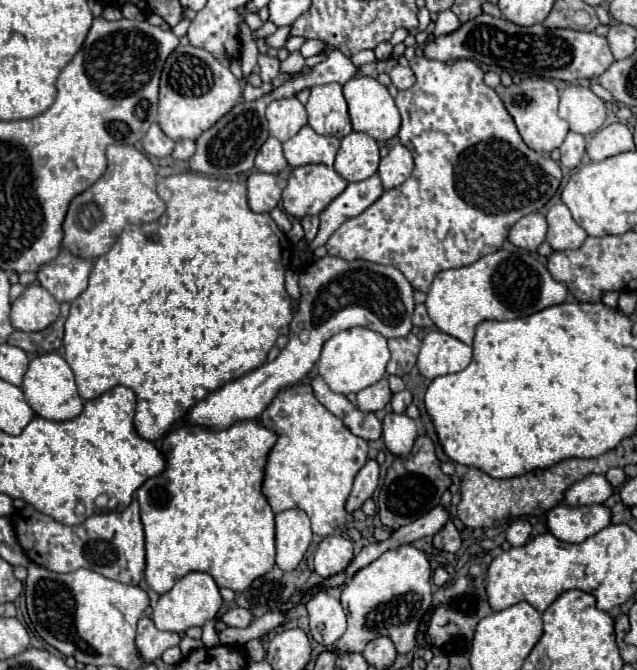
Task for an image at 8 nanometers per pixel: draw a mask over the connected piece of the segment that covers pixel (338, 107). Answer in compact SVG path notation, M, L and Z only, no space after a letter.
M338 83L312 87L310 89L310 99L306 103L306 109L308 109L308 125L316 133L320 133L320 135L332 135L326 129L326 117L332 111L338 111L346 119L346 125L342 127L342 131L336 133L338 139L342 139L344 135L348 135L352 131L350 117L348 117L348 109L346 109L346 101L344 101L344 95L342 95L342 87Z

